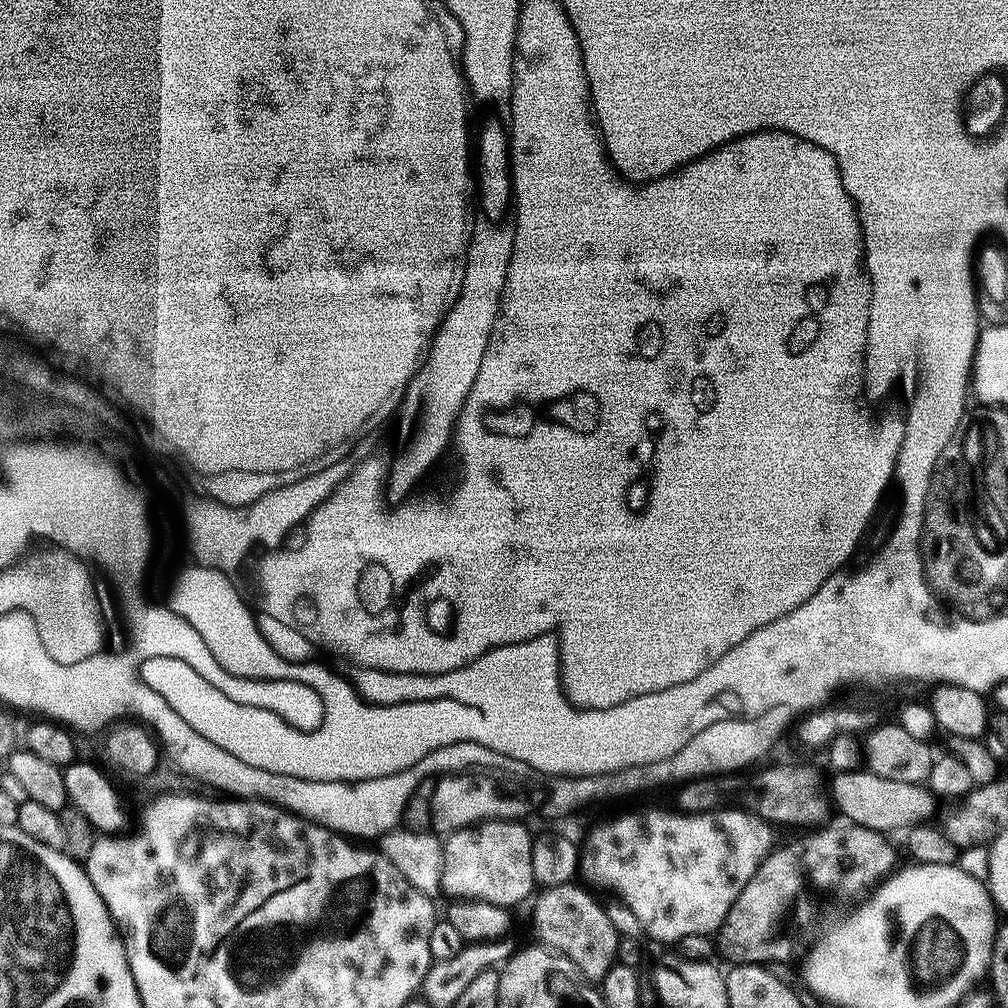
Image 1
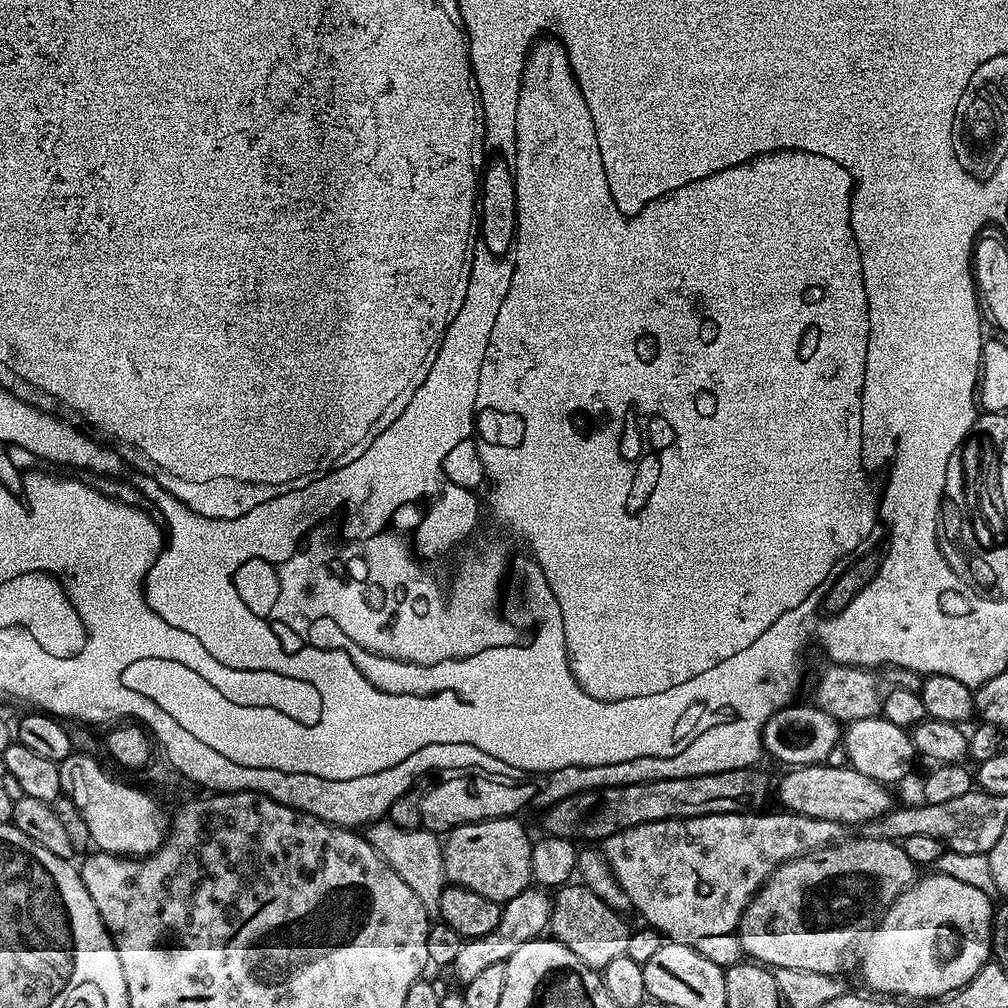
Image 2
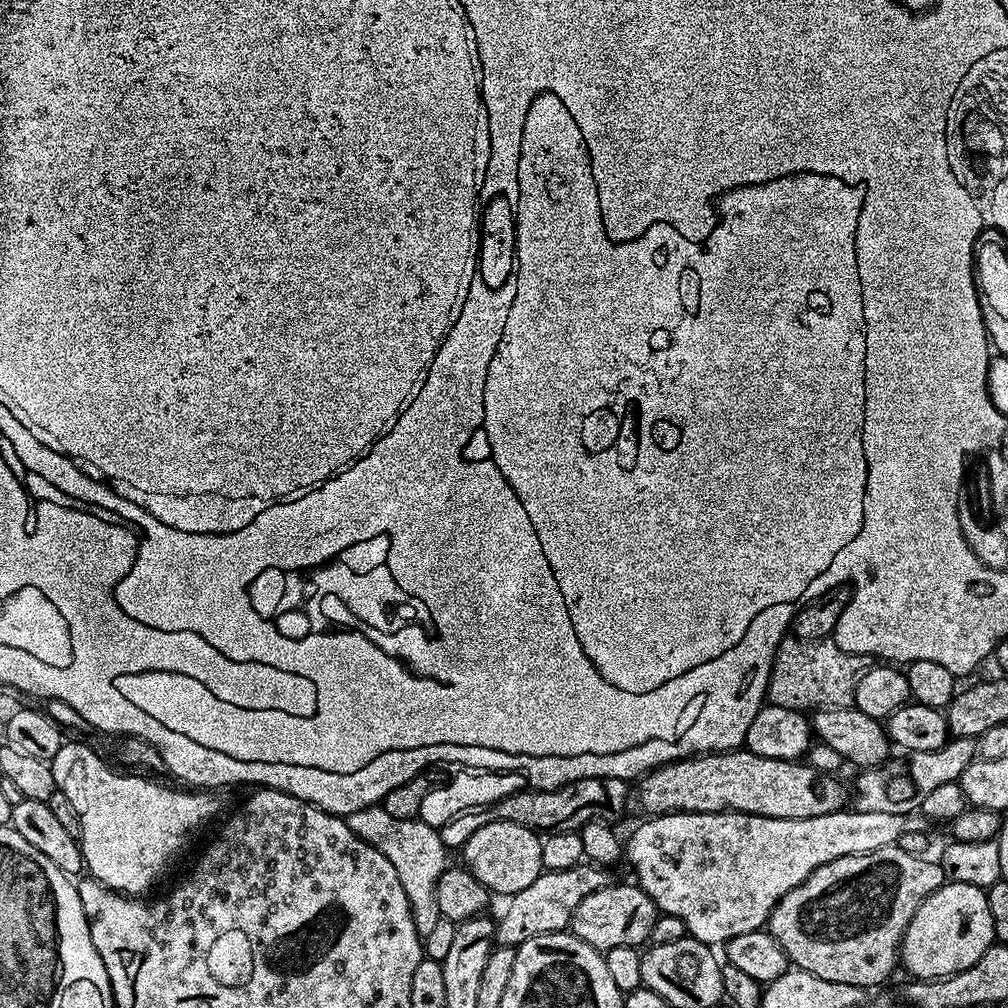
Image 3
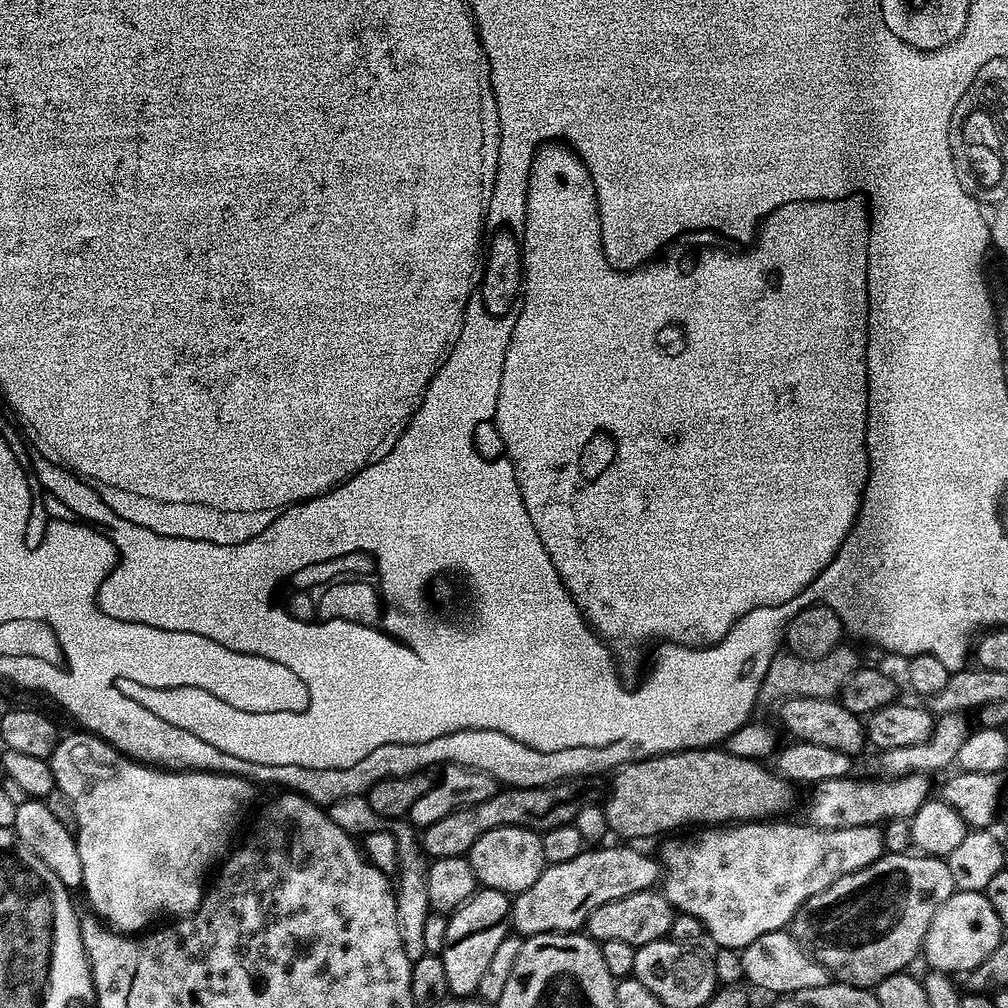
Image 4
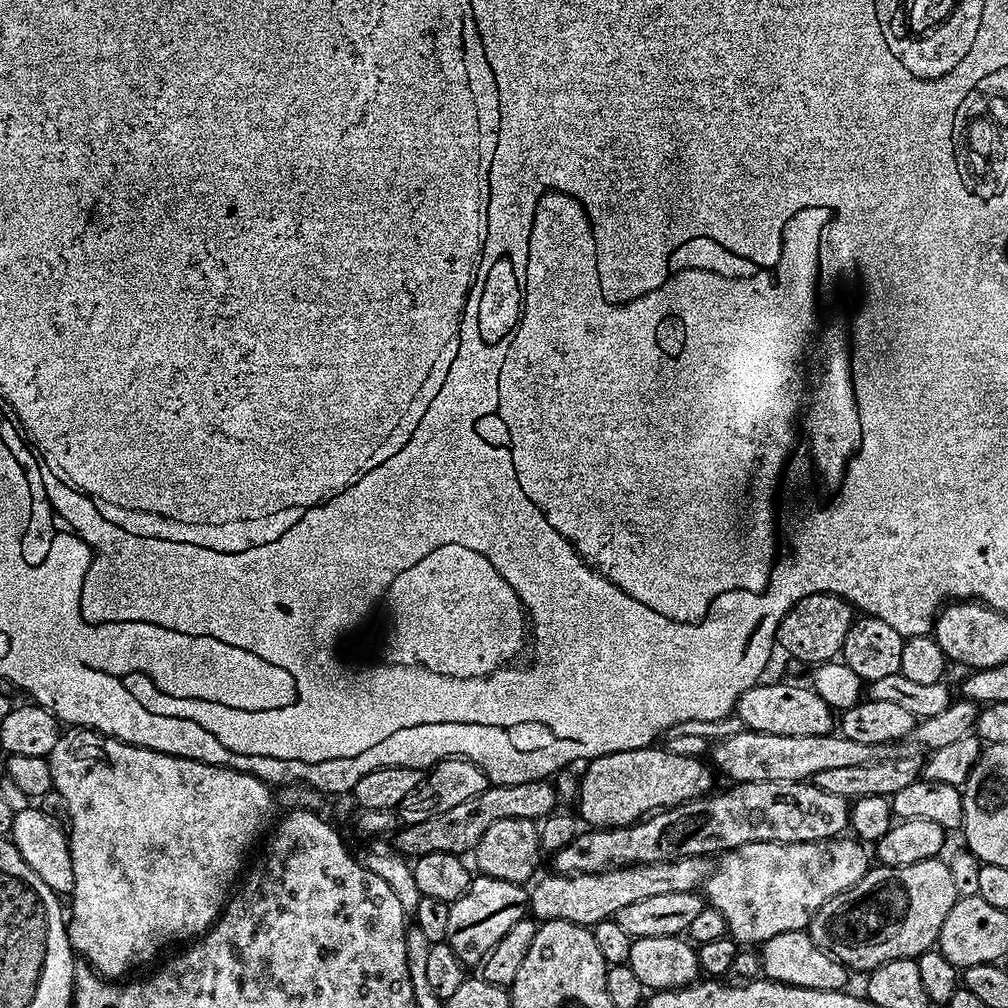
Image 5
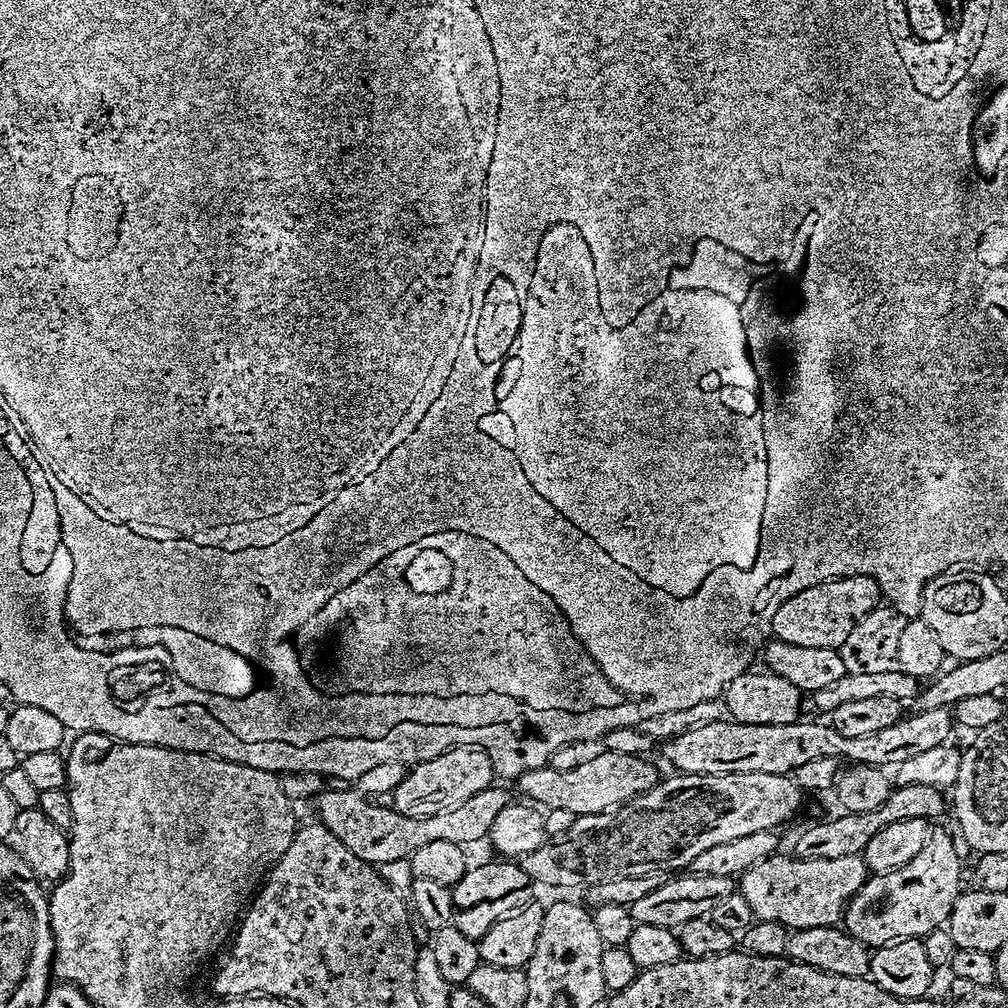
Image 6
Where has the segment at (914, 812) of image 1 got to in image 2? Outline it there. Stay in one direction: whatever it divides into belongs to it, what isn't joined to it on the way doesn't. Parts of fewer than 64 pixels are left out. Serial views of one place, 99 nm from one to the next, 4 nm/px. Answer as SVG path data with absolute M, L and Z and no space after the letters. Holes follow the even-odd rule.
M827 762L820 764L807 764L804 767L793 767L784 776L780 788L784 791L783 807L797 816L809 816L815 820L832 820L835 824L847 826L847 824L862 824L866 820L879 821L885 812L891 812L894 807L892 796L885 785L878 783L874 778L854 770L850 766L832 768Z

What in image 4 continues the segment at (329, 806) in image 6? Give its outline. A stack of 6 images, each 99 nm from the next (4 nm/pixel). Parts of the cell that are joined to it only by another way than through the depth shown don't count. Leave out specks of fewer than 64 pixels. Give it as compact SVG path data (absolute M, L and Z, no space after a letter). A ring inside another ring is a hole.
M565 778L555 784L543 784L537 788L501 787L494 795L477 804L458 808L422 832L422 847L432 858L467 857L482 834L495 827L526 827L547 830L562 827L576 820L584 804L584 788L576 778Z

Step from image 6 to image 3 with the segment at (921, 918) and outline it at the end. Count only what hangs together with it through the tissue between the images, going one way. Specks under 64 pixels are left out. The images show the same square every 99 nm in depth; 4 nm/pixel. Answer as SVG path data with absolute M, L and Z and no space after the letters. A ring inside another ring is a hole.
M898 846L888 848L888 918L866 930L858 930L862 934L824 934L812 928L812 916L808 900L812 900L824 886L834 884L850 870L860 870L866 866L866 860L861 856L844 856L844 862L830 862L822 866L806 878L794 890L788 892L776 903L776 908L770 914L766 925L773 939L782 946L789 961L795 967L806 970L818 978L826 978L826 982L846 982L846 986L858 986L868 990L875 984L880 984L895 968L900 960L900 943L904 940L906 930L920 909L924 900L929 899L946 882L944 872L935 859L924 856L911 856Z

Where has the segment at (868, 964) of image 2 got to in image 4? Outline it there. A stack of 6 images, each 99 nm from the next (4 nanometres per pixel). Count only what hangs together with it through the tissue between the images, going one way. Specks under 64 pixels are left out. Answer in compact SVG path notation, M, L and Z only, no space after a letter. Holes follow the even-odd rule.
M953 892L946 902L934 914L926 930L923 959L928 959L927 967L938 972L949 974L967 974L973 972L987 956L995 950L1002 939L1002 925L998 914L990 906L988 899L981 892Z

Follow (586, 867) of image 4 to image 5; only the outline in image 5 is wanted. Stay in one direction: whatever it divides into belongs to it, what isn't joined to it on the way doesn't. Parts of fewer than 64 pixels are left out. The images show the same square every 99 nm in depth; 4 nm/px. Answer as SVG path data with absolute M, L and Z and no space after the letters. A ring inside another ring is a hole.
M687 856L653 864L633 862L627 866L612 866L601 872L548 876L545 880L537 879L531 885L530 912L540 922L565 920L571 924L595 926L600 920L615 917L622 906L642 902L642 898L655 898L658 894L696 892L707 880L713 867L713 861L707 856Z

